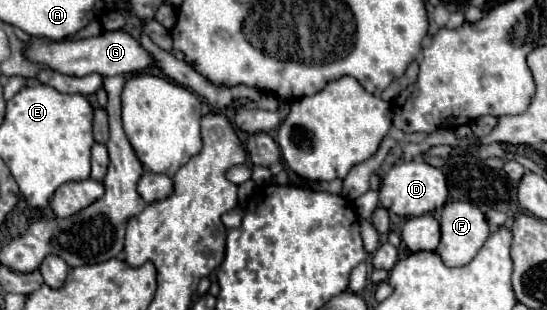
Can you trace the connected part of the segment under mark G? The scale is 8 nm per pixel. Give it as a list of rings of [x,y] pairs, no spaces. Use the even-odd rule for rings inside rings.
[[[103,32],[93,38],[75,40],[75,42],[29,42],[27,58],[41,62],[47,68],[53,68],[61,74],[69,76],[87,76],[87,74],[101,74],[101,76],[117,76],[117,74],[137,74],[149,66],[155,66],[153,56],[127,32]]]

